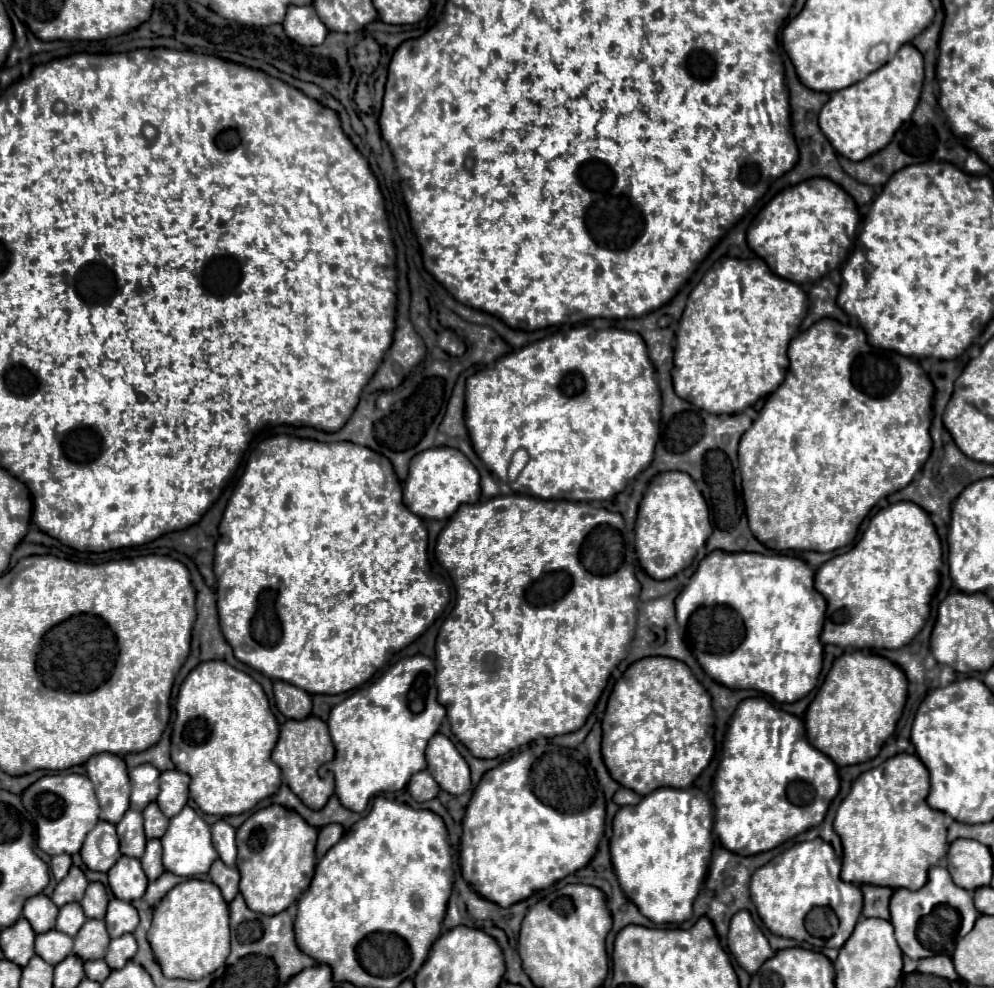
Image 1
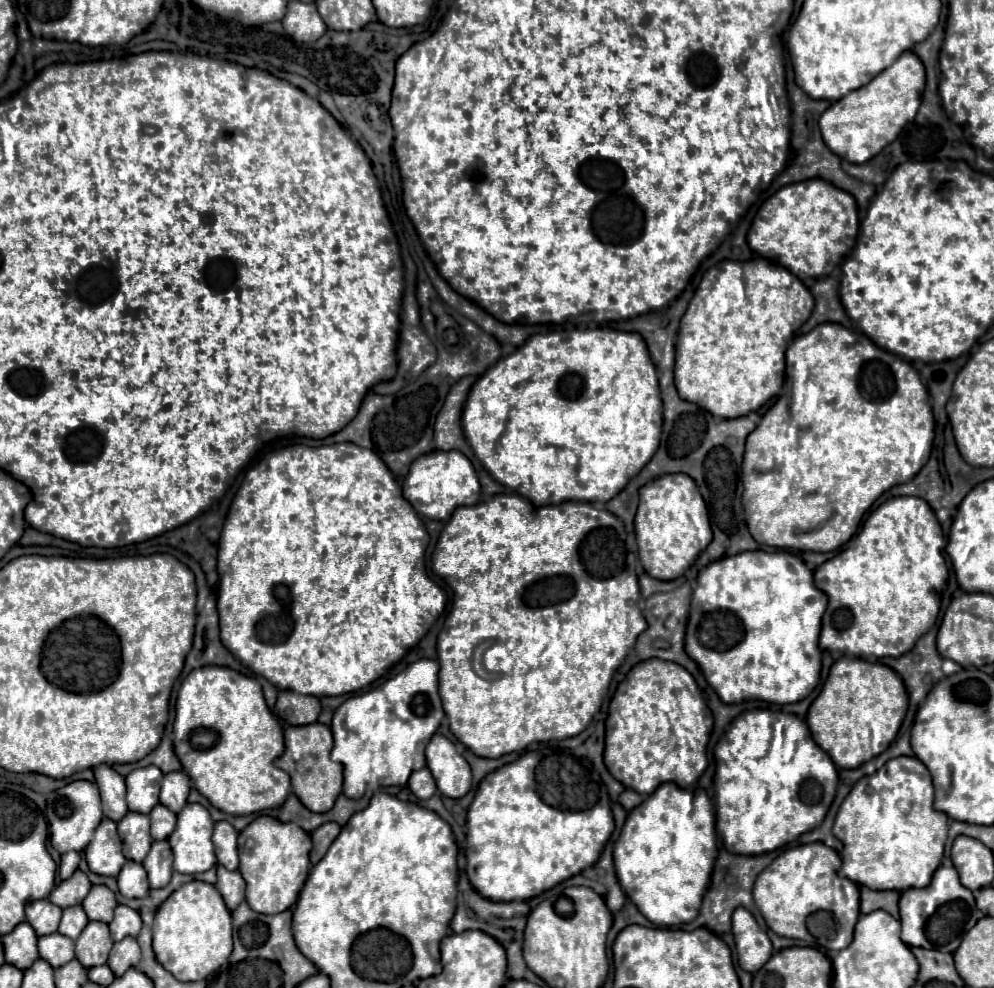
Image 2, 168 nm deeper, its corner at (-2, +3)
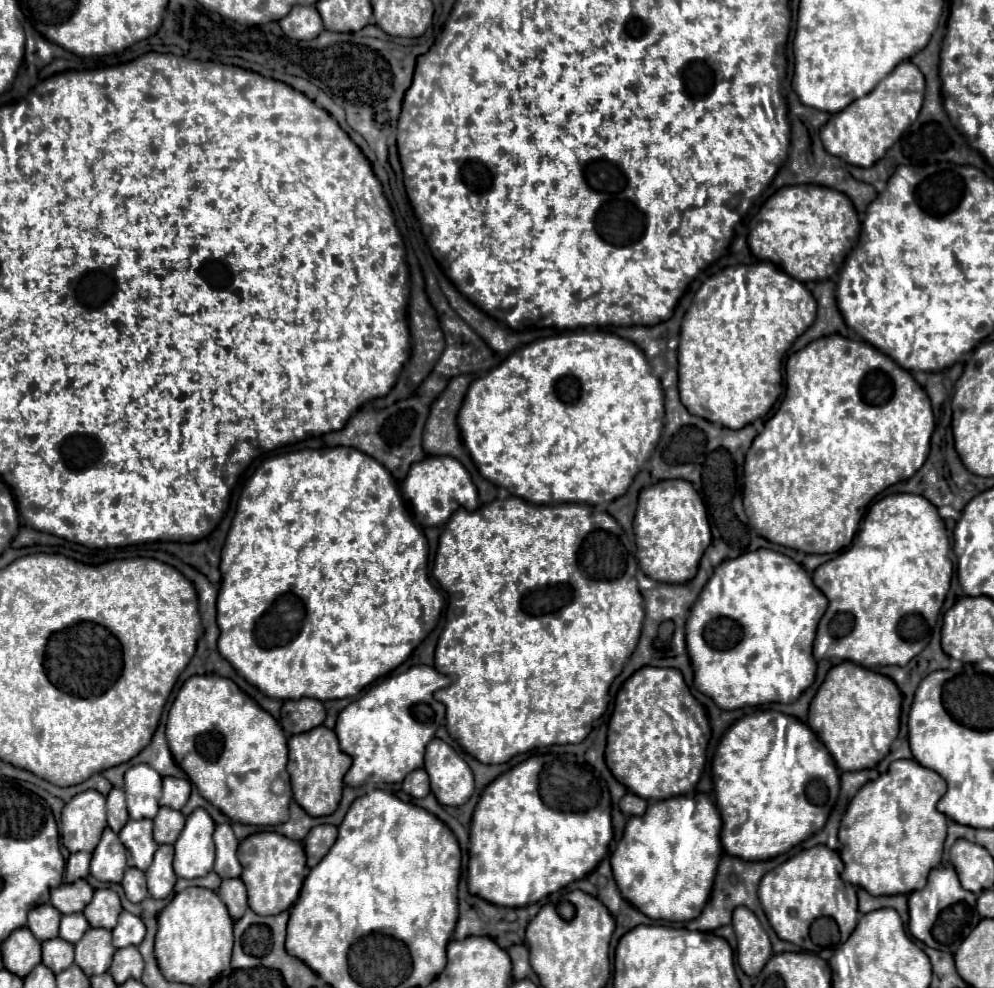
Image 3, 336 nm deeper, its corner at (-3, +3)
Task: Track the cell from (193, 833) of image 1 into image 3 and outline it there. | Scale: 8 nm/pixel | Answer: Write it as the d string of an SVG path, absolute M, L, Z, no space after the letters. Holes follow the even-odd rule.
M195 809L185 823L177 843L173 867L183 879L197 879L213 869L213 831L215 823L205 809Z

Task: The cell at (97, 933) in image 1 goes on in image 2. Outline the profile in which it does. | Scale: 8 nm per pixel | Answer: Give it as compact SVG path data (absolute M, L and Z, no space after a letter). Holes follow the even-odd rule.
M90 921L76 939L76 959L80 959L86 969L106 963L112 943L114 941L110 937L108 925L100 921Z

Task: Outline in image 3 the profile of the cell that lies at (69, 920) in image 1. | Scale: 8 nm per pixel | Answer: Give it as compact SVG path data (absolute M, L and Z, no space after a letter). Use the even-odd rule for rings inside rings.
M83 913L63 915L61 917L61 927L59 927L59 937L75 945L85 935L87 929L89 929L89 923L87 923Z

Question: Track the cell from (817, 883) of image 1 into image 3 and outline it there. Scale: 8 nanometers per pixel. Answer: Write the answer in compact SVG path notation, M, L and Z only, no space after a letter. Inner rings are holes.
M817 845L791 857L777 869L769 871L765 879L761 879L759 901L779 939L801 945L803 939L809 937L809 929L815 919L831 917L839 925L839 943L847 941L857 925L860 913L856 888L849 883L843 883L839 875L843 869L844 864L837 851L831 851L825 845ZM789 911L795 911L797 915L791 917Z

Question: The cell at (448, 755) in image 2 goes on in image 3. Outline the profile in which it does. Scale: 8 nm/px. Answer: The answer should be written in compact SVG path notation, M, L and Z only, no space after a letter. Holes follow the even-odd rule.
M441 739L427 745L425 771L429 773L431 793L441 805L463 805L475 789L469 765Z

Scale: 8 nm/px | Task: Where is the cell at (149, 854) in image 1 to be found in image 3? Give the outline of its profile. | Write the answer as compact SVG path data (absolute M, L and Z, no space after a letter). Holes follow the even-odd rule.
M159 845L151 867L145 871L147 889L153 899L165 899L171 895L177 881L171 863L173 863L173 845Z

